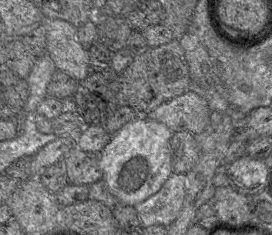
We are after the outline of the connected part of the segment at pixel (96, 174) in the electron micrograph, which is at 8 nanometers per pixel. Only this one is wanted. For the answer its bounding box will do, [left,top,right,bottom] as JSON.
[62,147,103,185]

